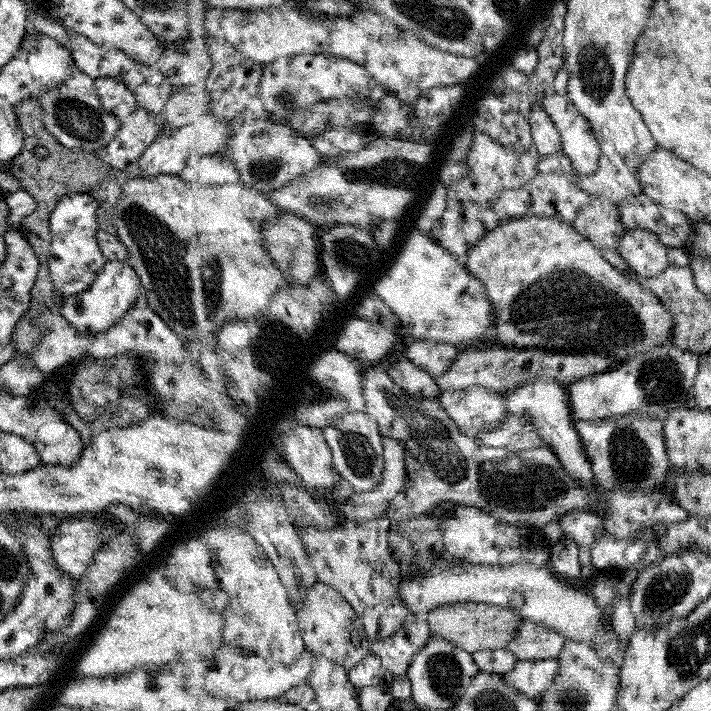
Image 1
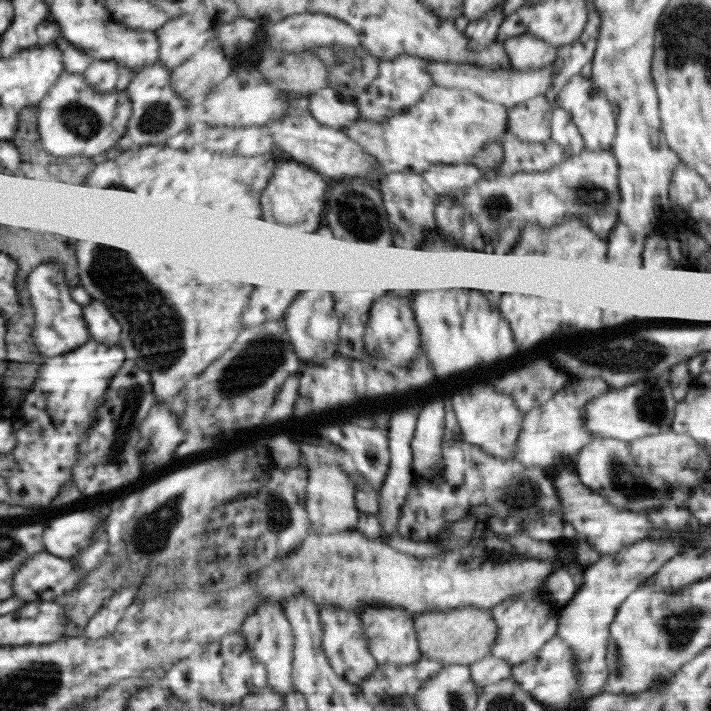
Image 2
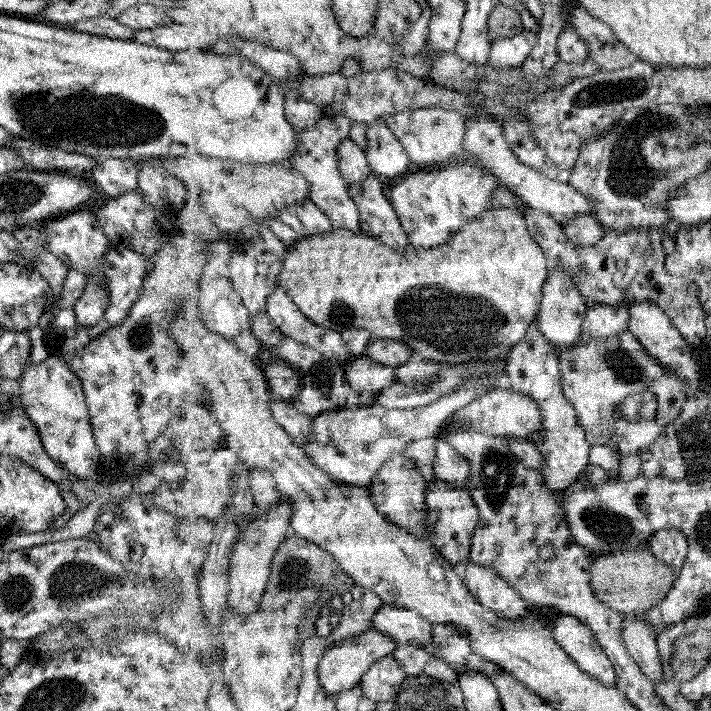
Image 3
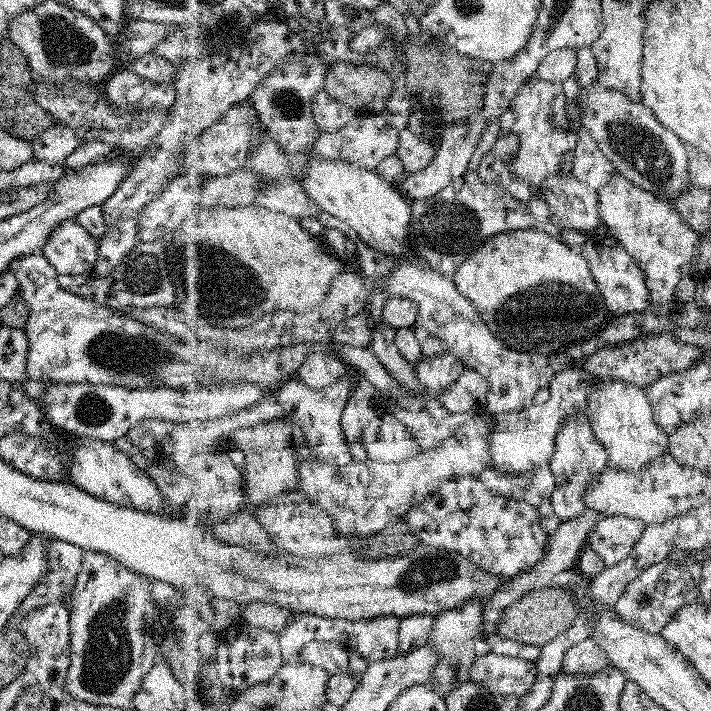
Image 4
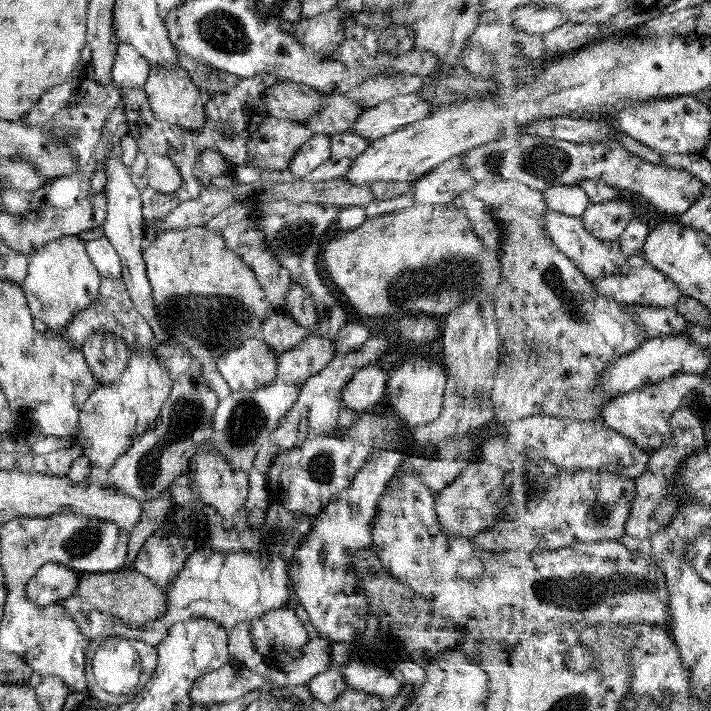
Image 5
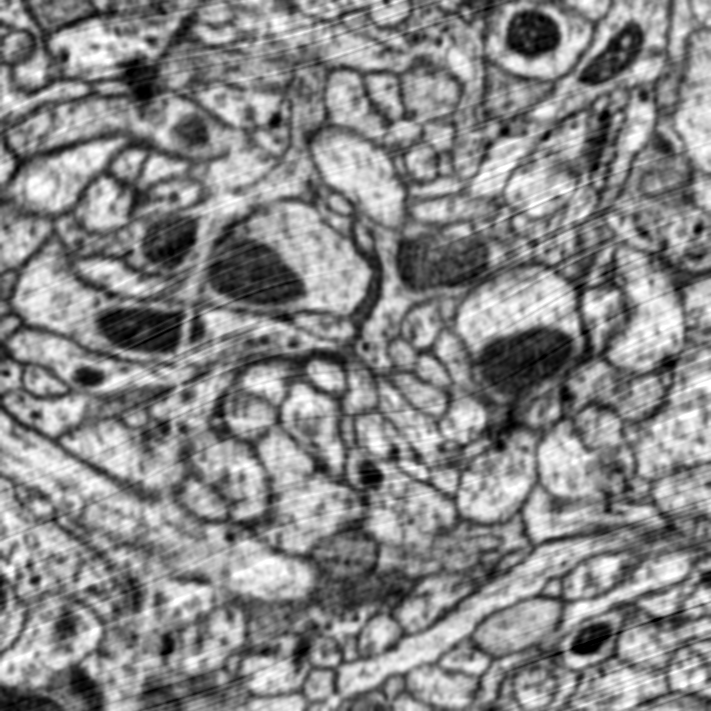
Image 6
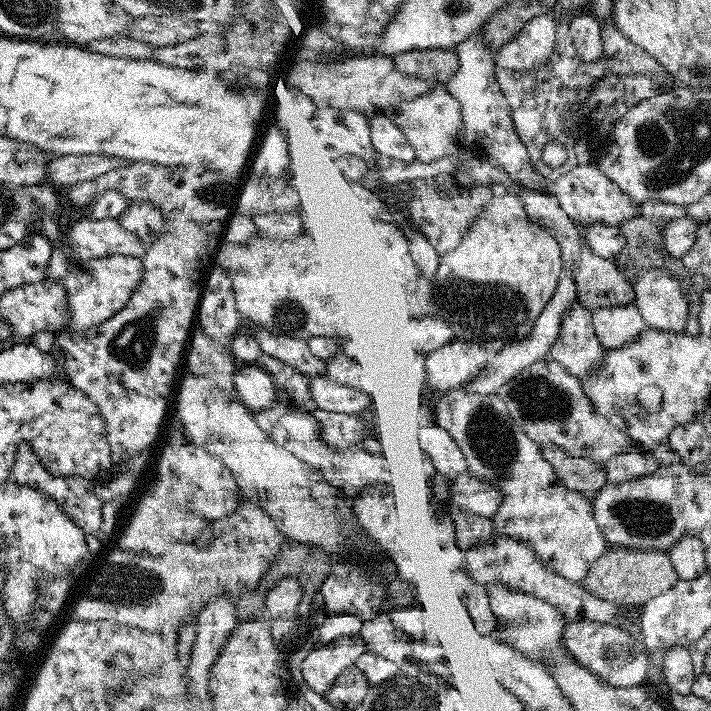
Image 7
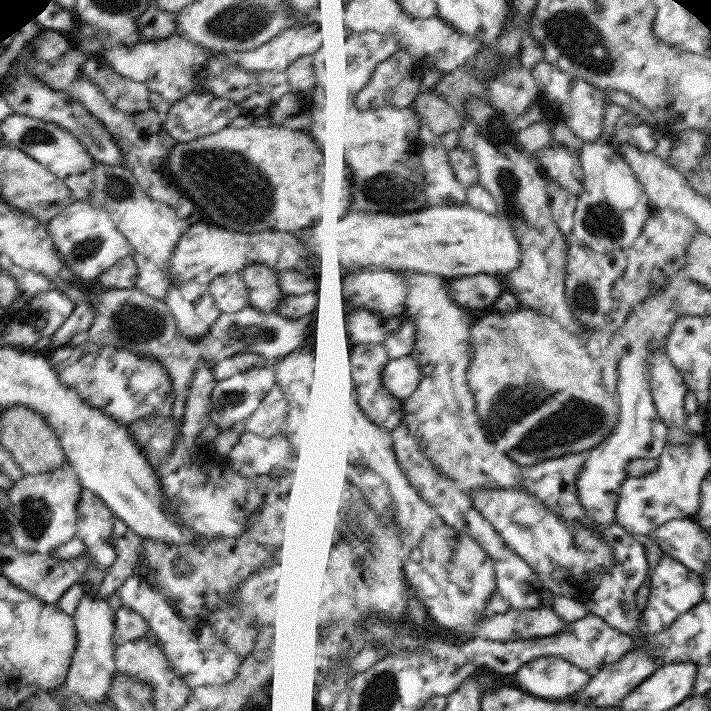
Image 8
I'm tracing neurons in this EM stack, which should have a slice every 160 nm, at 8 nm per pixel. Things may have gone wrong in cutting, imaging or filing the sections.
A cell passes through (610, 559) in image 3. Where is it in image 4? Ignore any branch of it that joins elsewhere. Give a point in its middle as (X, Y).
(540, 616)

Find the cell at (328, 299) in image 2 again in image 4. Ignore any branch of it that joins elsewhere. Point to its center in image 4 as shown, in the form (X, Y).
(320, 370)

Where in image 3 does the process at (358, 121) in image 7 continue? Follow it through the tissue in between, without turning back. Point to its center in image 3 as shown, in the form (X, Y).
(318, 160)

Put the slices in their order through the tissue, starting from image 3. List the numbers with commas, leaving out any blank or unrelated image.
3, 7, 5, 6, 4, 8, 1, 2

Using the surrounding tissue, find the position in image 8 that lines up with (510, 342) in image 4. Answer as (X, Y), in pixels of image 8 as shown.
(244, 231)

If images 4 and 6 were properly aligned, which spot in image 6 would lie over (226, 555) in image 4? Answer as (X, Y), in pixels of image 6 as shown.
(196, 531)

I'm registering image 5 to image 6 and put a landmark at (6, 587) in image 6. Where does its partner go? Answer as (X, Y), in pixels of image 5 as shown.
(668, 622)

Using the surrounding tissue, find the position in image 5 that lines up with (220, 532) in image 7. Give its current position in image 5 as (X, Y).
(468, 546)

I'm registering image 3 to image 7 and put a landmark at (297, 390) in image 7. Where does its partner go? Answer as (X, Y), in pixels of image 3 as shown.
(328, 389)

